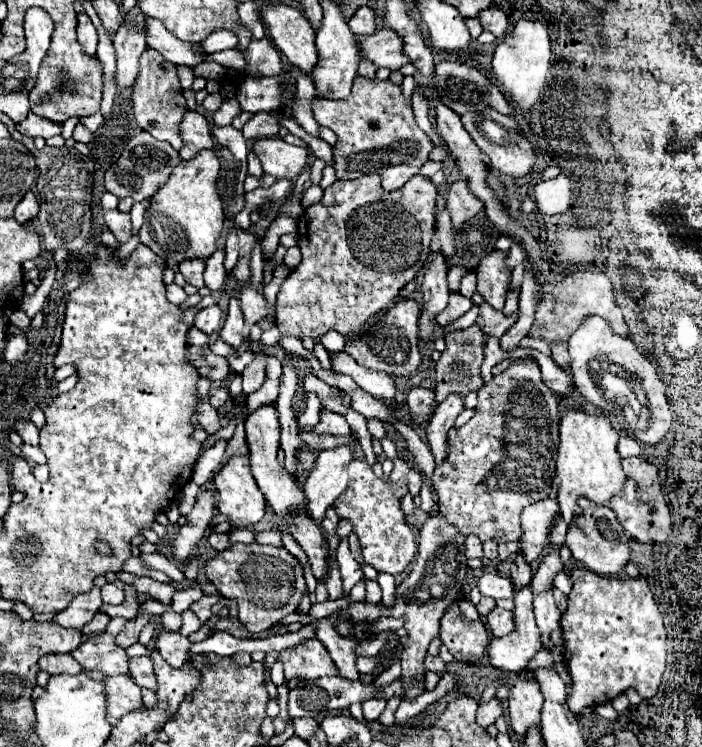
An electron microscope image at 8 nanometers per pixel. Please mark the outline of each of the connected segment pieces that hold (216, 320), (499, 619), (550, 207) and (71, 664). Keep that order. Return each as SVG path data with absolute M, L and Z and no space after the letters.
M210 306L210 308L204 308L198 312L196 320L194 320L194 326L198 330L202 330L204 334L212 334L220 328L220 322L222 322L222 312L218 306Z
M494 608L490 614L488 614L488 624L490 624L490 630L496 638L500 636L506 636L508 632L512 632L514 628L514 614L512 612L506 612L502 608Z
M560 174L554 180L544 180L534 186L534 200L538 204L538 210L542 214L554 216L562 214L572 206L570 198L570 178L566 174Z
M48 654L38 660L40 668L48 674L78 674L82 666L72 658L72 654Z

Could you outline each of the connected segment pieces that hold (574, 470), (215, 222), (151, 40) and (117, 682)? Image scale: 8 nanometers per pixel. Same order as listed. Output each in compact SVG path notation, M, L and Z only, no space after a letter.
M566 410L560 422L560 448L556 462L556 476L560 480L558 502L560 514L568 526L574 524L574 516L582 510L578 506L578 498L586 498L596 506L606 506L614 496L624 496L626 474L620 464L620 456L616 454L618 434L610 424L610 418L604 414L590 416L582 410Z
M212 150L200 152L200 156L196 156L194 160L188 160L188 162L182 160L174 168L168 182L164 186L160 186L160 190L150 198L152 204L144 216L144 226L138 232L140 242L146 244L148 248L152 248L152 252L158 254L160 258L174 260L174 262L186 262L186 260L194 260L194 258L198 258L198 260L210 258L218 250L218 238L224 228L224 208L222 208L222 200L216 190L218 172L220 172L220 160Z
M146 18L146 44L148 48L154 48L156 52L160 52L168 62L176 64L176 66L190 66L194 68L196 64L202 62L202 48L200 44L190 44L190 42L182 42L176 36L172 36L172 32L168 32L164 28L164 24L156 18Z
M112 676L104 680L108 692L108 722L114 726L124 714L142 708L140 686L130 676Z

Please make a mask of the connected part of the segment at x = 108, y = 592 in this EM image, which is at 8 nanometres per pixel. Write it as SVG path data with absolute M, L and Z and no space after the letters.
M106 584L106 586L102 586L102 600L104 600L104 604L122 604L124 592L120 588L116 588L114 584Z

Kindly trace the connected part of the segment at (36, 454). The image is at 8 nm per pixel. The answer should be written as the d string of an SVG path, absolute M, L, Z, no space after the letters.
M23 443L21 446L22 453L29 458L31 461L37 464L45 464L46 457L43 452L40 450L39 446L32 446L26 443Z

